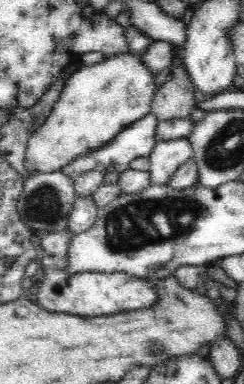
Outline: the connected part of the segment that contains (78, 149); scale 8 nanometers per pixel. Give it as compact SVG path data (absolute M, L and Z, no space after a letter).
M122 52L102 62L92 65L79 65L77 70L64 83L59 99L53 106L45 123L27 140L24 167L28 174L56 172L66 167L74 158L90 154L90 151L104 147L124 128L134 121L144 118L151 112L151 102L159 84L154 81L154 74L143 64L143 57L130 52Z

